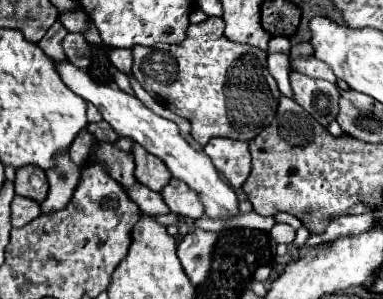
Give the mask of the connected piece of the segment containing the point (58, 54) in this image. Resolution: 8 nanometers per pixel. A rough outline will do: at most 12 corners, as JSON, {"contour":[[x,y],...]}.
{"contour":[[61,23],[49,27],[39,47],[53,61],[67,61],[63,39],[67,29]]}

